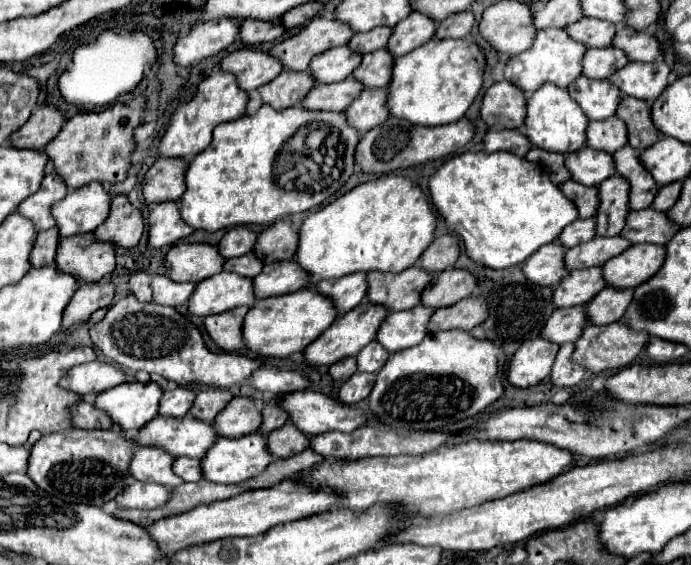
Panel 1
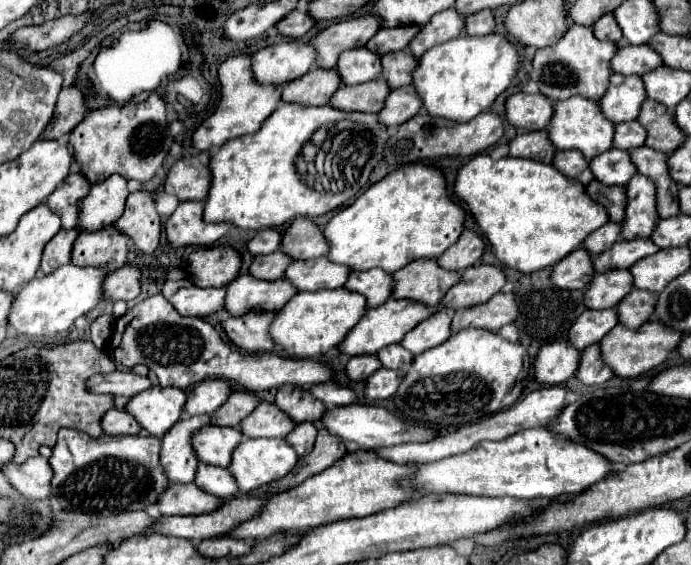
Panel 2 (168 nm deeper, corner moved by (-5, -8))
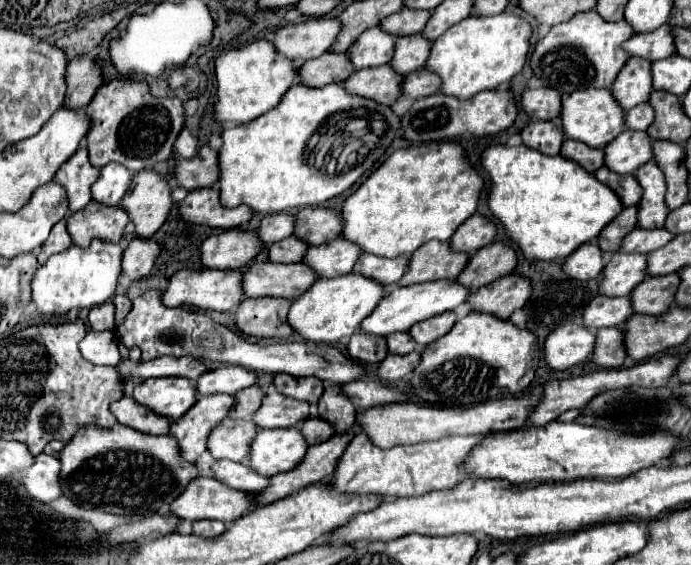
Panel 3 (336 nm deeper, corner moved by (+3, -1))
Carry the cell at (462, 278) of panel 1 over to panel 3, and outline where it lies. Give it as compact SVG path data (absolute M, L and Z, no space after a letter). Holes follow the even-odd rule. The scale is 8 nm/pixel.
M503 243L487 245L469 257L465 269L457 277L457 283L467 289L479 289L503 275L509 275L515 263L517 257L513 247Z

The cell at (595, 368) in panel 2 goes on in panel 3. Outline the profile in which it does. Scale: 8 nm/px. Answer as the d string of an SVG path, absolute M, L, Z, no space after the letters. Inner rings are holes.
M605 327L605 329L599 329L595 337L597 339L595 339L591 361L603 369L623 367L625 347L623 347L623 339L621 339L621 329Z

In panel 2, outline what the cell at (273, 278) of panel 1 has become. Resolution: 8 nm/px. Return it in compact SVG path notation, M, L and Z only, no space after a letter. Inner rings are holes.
M319 256L315 260L295 260L287 268L285 278L303 292L315 292L345 286L349 272L345 264L333 264L327 256Z

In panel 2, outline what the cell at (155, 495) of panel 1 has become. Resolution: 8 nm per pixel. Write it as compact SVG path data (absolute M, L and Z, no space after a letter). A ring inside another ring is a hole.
M195 482L189 484L171 484L161 500L159 500L159 508L161 514L167 516L189 516L189 514L207 514L217 510L219 506L223 506L225 500L217 498L201 488L197 488Z

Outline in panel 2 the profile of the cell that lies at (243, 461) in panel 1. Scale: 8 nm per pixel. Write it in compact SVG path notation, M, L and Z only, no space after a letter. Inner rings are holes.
M247 438L233 452L233 462L229 470L233 472L233 476L237 476L237 484L245 494L255 488L261 488L263 484L269 484L287 476L295 468L297 458L299 458L297 452L283 438Z

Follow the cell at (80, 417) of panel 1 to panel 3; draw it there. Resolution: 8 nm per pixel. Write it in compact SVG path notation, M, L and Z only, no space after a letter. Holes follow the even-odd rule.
M123 397L123 399L115 401L109 409L121 425L127 425L131 429L145 431L151 435L167 435L169 433L171 421L167 417L161 417L161 415L149 411L147 407L135 403L133 397Z

